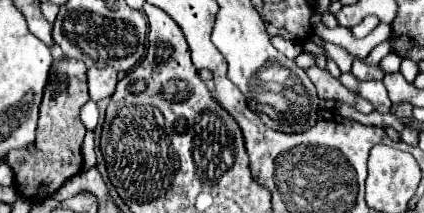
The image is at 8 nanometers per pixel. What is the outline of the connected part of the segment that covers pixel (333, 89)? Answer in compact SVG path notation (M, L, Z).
M309 67L307 75L315 83L317 93L319 93L321 99L335 99L335 101L347 103L347 105L355 107L359 113L373 113L375 111L375 107L369 101L365 101L359 95L347 91L347 87L343 87L335 77L331 77L329 71L321 71L317 67Z

